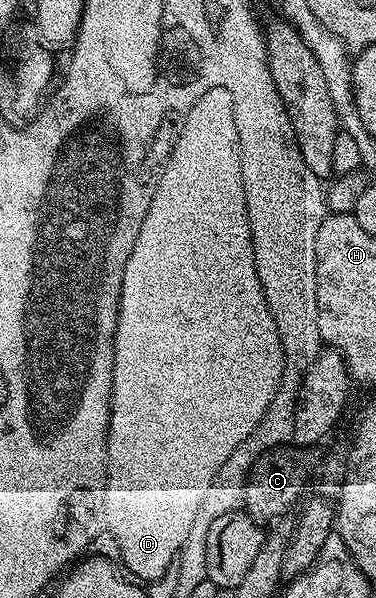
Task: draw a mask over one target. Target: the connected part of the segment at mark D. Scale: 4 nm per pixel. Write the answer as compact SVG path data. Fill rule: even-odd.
M213 87L195 98L192 109L188 109L184 125L178 129L178 140L174 142L170 159L156 185L156 193L152 193L152 205L148 205L148 213L144 213L136 245L132 245L132 257L128 257L128 265L124 265L124 277L118 298L110 394L110 428L106 431L105 530L109 538L116 541L120 563L135 575L130 574L135 580L161 581L164 573L175 566L176 556L181 552L184 541L188 541L188 533L192 533L192 521L196 521L196 513L200 513L200 505L204 505L204 497L208 497L208 489L212 489L212 481L216 481L216 473L220 473L224 461L228 461L228 457L236 453L238 446L248 441L256 425L260 425L260 417L268 413L268 405L272 405L272 397L278 392L285 368L286 358L280 333L268 309L260 277L256 273L248 205L244 197L240 133L236 133L232 97L227 87Z

